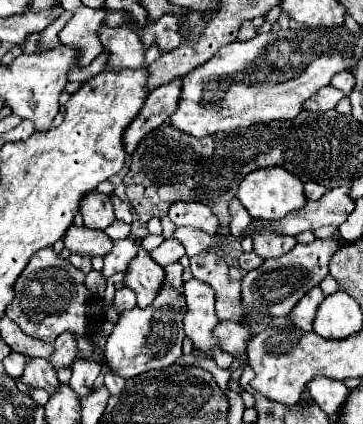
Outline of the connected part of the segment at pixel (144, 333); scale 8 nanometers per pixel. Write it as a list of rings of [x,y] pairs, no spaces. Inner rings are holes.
[[[164,280],[152,306],[144,310],[132,308],[128,312],[122,312],[112,334],[108,336],[106,364],[124,378],[132,378],[142,372],[148,372],[154,368],[166,368],[174,364],[182,356],[182,340],[184,340],[182,304],[186,314],[188,308],[186,308],[184,296],[168,280]]]

